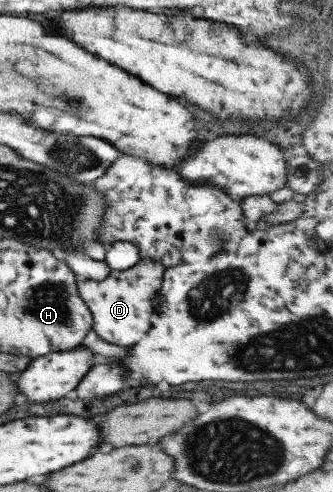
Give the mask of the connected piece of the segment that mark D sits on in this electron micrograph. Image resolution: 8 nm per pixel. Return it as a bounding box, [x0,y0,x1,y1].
[76,258,164,347]

